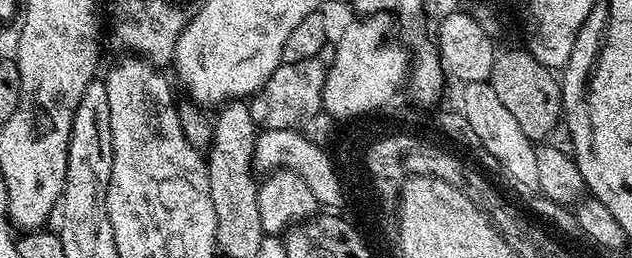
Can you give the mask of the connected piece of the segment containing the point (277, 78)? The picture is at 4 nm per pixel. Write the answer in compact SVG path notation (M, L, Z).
M329 45L318 53L314 53L314 57L306 57L306 61L281 62L280 67L274 69L266 85L262 85L262 89L250 99L252 116L260 131L270 129L295 131L303 128L305 126L303 123L310 122L316 114L318 116L321 114L324 106L322 93L335 52L335 46Z

